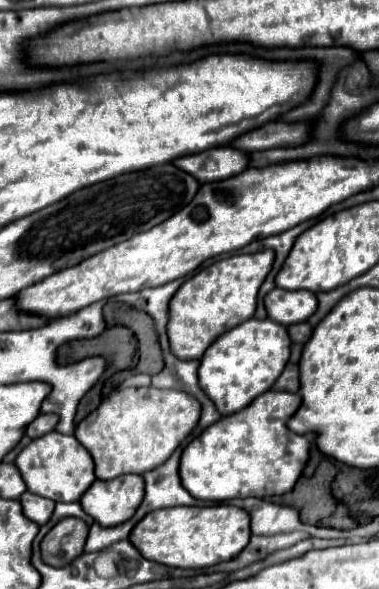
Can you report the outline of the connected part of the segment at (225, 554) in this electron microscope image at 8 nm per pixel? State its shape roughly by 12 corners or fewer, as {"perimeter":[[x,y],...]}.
{"perimeter":[[233,505],[147,513],[131,543],[167,567],[203,569],[249,545]]}

